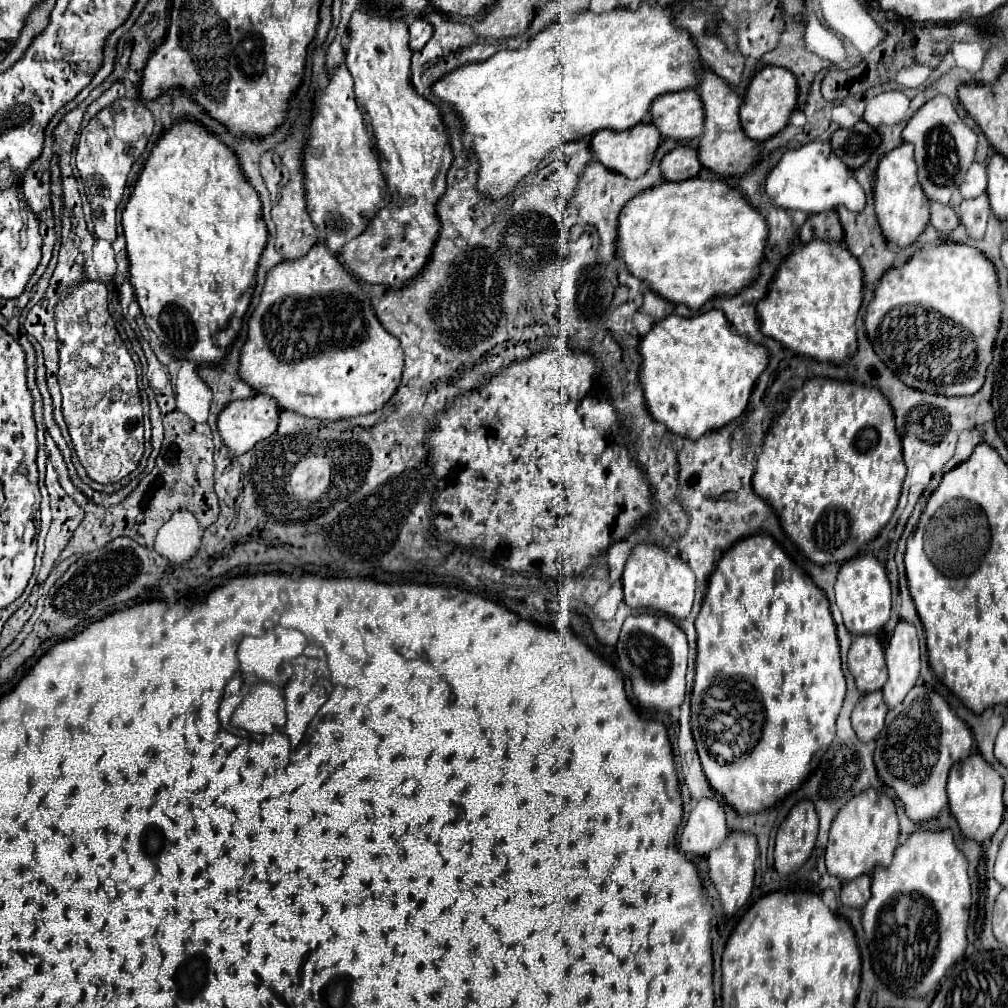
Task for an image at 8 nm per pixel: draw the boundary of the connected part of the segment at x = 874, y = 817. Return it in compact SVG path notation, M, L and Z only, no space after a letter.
M868 788L866 792L854 796L854 800L850 800L850 804L846 804L846 808L842 808L842 812L838 812L838 816L834 818L826 846L826 868L832 876L848 882L850 878L872 874L876 866L888 866L896 846L898 816L894 800L874 788Z

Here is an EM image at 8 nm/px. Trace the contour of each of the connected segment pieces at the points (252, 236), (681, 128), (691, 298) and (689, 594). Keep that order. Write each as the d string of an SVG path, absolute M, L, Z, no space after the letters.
M174 122L170 130L160 134L140 170L122 214L122 228L130 262L128 280L136 292L146 326L174 358L186 358L196 364L222 362L250 306L256 268L268 240L258 192L248 184L242 168L238 168L238 156L212 132L206 132L202 124Z
M694 90L662 94L652 102L650 124L654 124L664 140L694 140L702 134L702 102Z
M688 178L682 184L658 184L624 204L618 216L616 258L622 260L632 276L646 282L648 288L666 302L684 304L698 310L714 296L730 296L748 286L758 276L758 264L764 254L766 220L744 196L724 180Z
M652 542L638 544L624 566L622 588L624 602L630 608L652 608L672 618L686 618L692 610L694 600L694 572L680 556L672 556L666 548L660 548Z

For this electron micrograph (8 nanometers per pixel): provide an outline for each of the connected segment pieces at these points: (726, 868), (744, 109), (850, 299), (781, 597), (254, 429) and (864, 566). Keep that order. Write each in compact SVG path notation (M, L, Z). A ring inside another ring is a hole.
M736 830L728 834L728 838L722 842L722 848L716 848L714 852L708 854L710 878L716 884L722 908L728 916L736 914L750 898L752 884L754 884L754 860L756 860L756 856L758 856L756 836L746 834L746 832L736 832Z
M778 66L762 68L752 78L744 94L744 102L740 106L740 124L744 134L754 142L764 142L772 138L786 126L794 106L796 106L796 78L786 68Z
M812 240L808 244L792 244L788 256L780 262L778 272L768 288L766 298L758 304L758 318L762 334L780 342L788 350L810 356L820 362L844 362L858 348L856 342L856 316L862 304L862 268L842 242Z
M752 534L748 538L738 540L738 544L728 548L718 560L716 570L710 576L708 592L704 596L700 614L696 618L696 632L698 632L698 656L696 656L696 676L692 688L692 734L694 734L694 742L698 748L704 774L710 786L714 786L716 792L720 792L736 812L740 814L762 812L800 786L800 782L810 774L810 770L818 766L822 754L826 752L826 748L830 746L836 734L836 718L846 698L846 680L840 666L840 646L838 646L836 624L830 614L828 598L814 584L814 580L784 554L783 548L770 534ZM720 744L728 746L730 754L726 754L726 750L720 750Z
M256 394L252 398L246 400L234 400L230 404L224 406L224 410L218 416L218 432L222 436L224 446L228 448L230 454L246 454L248 450L252 450L260 440L266 440L268 436L272 436L278 428L278 404L264 394Z
M864 552L844 562L840 566L834 590L836 604L850 634L878 634L884 628L890 618L890 580L886 576L886 568L872 552Z

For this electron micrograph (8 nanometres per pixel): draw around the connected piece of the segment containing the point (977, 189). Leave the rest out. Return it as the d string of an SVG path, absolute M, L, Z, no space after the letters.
M974 162L966 170L966 176L964 176L962 184L958 186L958 190L964 198L976 198L976 196L984 194L986 192L986 166Z

